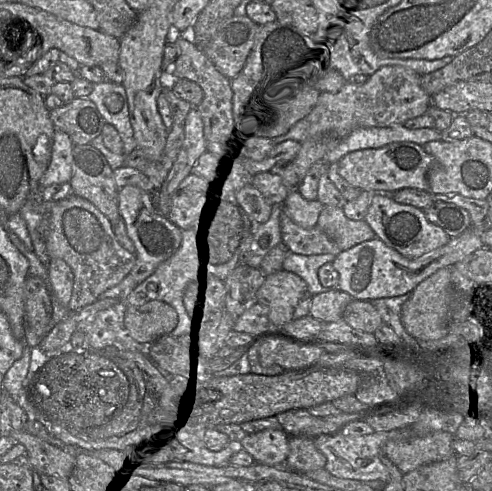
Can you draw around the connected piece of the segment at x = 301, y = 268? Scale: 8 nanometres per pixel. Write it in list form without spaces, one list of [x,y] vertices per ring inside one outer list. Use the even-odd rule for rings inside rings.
[[[289,252],[283,261],[282,269],[297,274],[306,282],[310,293],[317,295],[331,290],[321,285],[318,271],[323,265],[332,263],[335,258],[332,254],[300,255]]]

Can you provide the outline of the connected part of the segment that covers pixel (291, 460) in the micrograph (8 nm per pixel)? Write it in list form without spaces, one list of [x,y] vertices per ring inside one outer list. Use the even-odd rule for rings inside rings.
[[[289,437],[289,454],[285,467],[299,473],[325,468],[326,457],[316,448],[314,440]]]

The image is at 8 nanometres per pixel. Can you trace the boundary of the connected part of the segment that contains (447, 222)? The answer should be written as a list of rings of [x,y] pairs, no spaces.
[[[434,202],[423,210],[425,217],[442,228],[450,238],[456,238],[472,226],[468,211],[452,203]]]

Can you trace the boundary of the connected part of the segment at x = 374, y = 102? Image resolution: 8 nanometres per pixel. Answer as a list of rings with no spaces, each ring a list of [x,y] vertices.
[[[384,66],[360,85],[347,82],[338,92],[322,92],[306,117],[308,136],[292,161],[300,182],[308,170],[335,149],[352,131],[358,128],[404,125],[410,119],[426,114],[432,105],[432,97],[421,87],[421,76],[400,66]]]

